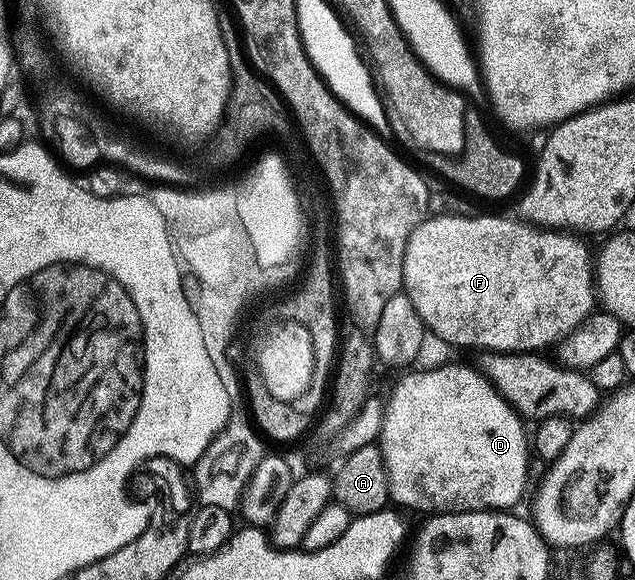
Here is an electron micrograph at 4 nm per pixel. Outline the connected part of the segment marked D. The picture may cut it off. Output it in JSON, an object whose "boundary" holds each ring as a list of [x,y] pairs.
{"boundary":[[[437,365],[434,369],[425,369],[422,373],[409,373],[406,377],[401,378],[397,387],[393,391],[393,395],[389,395],[387,402],[385,404],[385,418],[383,419],[383,431],[381,432],[381,436],[379,438],[379,448],[381,450],[381,454],[383,455],[383,459],[385,460],[385,466],[387,467],[387,471],[389,472],[389,500],[392,502],[394,506],[400,507],[402,510],[405,509],[429,509],[425,511],[472,511],[474,509],[492,509],[494,511],[509,511],[514,507],[513,505],[517,505],[521,501],[521,496],[525,493],[525,480],[529,477],[529,457],[531,458],[531,441],[527,436],[527,429],[525,433],[525,425],[526,422],[523,420],[520,413],[515,412],[510,405],[505,402],[503,399],[503,395],[494,385],[492,385],[489,381],[488,376],[484,372],[481,373],[477,369],[472,369],[469,365]]]}

